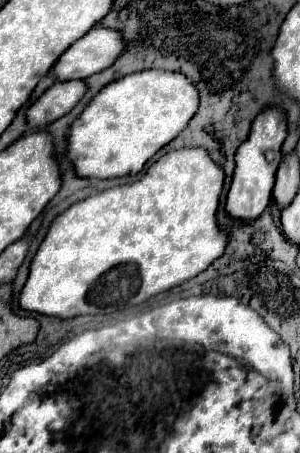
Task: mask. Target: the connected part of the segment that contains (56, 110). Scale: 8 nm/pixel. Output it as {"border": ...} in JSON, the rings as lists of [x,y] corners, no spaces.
{"border":[[[66,80],[50,86],[30,108],[28,108],[28,124],[32,128],[44,128],[54,120],[68,114],[78,100],[86,94],[86,80]]]}

